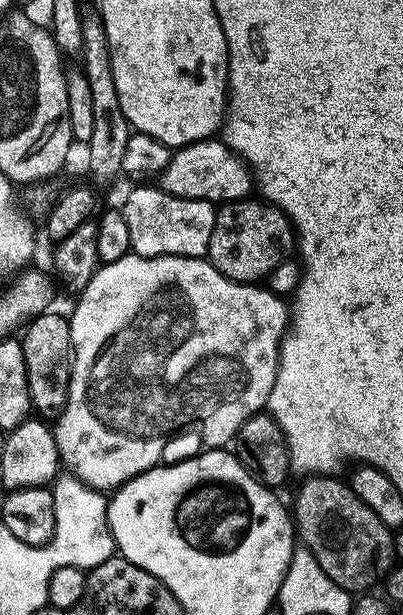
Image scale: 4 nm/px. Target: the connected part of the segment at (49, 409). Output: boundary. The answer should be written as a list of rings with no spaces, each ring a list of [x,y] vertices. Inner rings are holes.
[[[47,311],[39,313],[36,317],[31,317],[25,326],[26,334],[20,337],[22,350],[24,351],[24,367],[28,377],[28,395],[31,406],[36,410],[37,416],[42,419],[57,419],[66,406],[68,399],[68,387],[70,386],[70,362],[72,360],[72,350],[70,348],[70,322],[65,316]]]

